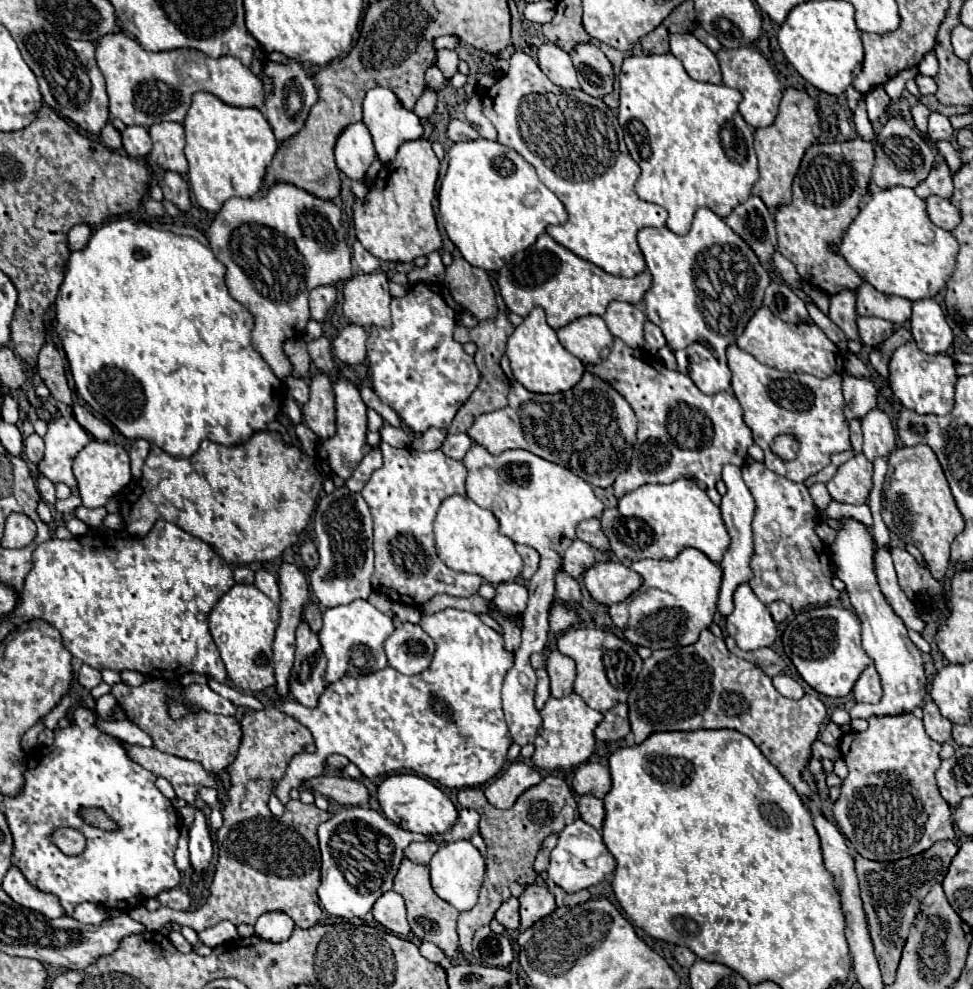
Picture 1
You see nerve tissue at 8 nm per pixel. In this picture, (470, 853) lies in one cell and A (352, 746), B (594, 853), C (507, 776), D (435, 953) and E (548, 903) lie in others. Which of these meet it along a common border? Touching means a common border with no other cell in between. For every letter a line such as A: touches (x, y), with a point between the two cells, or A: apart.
A: apart
B: apart
C: apart
D: apart
E: apart

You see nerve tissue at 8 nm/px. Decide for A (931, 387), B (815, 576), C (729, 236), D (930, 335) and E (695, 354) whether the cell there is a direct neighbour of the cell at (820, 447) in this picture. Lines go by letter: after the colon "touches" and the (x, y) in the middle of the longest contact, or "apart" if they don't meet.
A: apart
B: touches (781, 474)
C: touches (726, 350)
D: apart
E: touches (731, 375)

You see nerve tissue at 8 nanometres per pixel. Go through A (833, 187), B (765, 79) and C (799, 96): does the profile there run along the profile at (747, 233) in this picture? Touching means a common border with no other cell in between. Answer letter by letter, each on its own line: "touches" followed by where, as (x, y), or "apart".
A: touches (775, 229)
B: apart
C: touches (762, 200)

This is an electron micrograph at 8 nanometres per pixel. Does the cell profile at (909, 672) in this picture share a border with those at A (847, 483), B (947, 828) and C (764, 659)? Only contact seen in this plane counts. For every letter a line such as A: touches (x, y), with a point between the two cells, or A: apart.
A: touches (848, 502)
B: touches (889, 715)
C: apart

